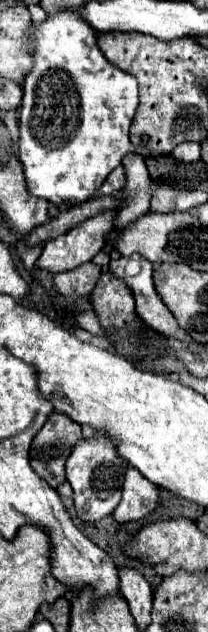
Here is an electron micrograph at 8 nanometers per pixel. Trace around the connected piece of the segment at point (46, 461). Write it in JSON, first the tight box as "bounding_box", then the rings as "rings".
{"bounding_box":[30,413,82,489],"rings":[[[52,413],[32,441],[30,467],[56,489],[66,481],[64,461],[80,437],[82,429],[78,423],[62,413]]]}

